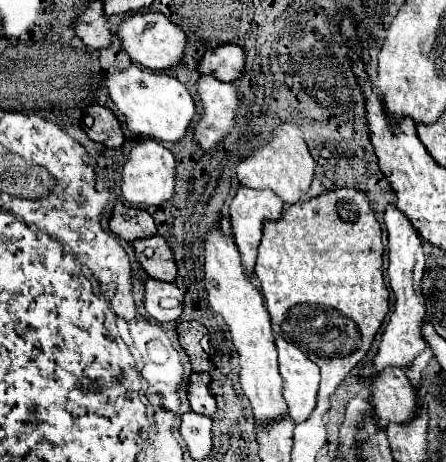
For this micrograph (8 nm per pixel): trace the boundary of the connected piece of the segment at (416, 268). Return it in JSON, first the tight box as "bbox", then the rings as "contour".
{"bbox":[374,203,426,373],"contour":[[[394,203],[386,207],[384,223],[388,231],[388,259],[390,259],[388,277],[390,277],[390,287],[396,295],[396,303],[394,303],[394,313],[390,315],[390,321],[384,329],[380,351],[374,359],[374,373],[392,365],[408,367],[412,365],[414,357],[426,349],[426,343],[422,341],[422,335],[420,335],[420,327],[426,321],[424,295],[420,287],[420,281],[424,275],[424,253],[422,253],[420,237],[418,237],[418,231],[414,231],[412,223],[406,219],[406,215],[400,215]]]}

